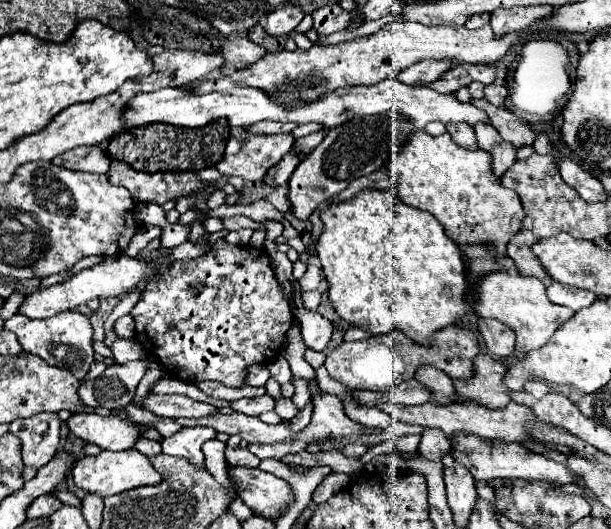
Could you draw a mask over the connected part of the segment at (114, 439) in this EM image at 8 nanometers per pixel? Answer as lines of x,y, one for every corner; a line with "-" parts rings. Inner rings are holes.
76,413
68,419
70,431
88,441
110,451
124,451
134,447
138,435
138,425
122,421
118,415
98,415
98,413

